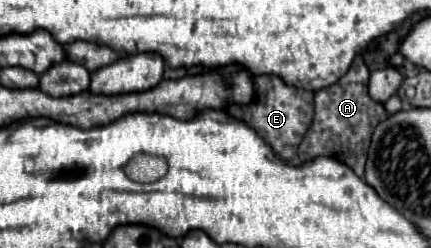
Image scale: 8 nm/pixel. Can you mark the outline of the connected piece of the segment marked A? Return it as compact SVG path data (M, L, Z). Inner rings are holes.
M357 57L351 69L335 85L315 93L313 123L297 149L301 161L311 161L319 155L333 157L349 165L359 177L363 177L365 161L367 161L367 147L371 145L371 135L375 127L383 119L387 119L387 111L383 109L383 105L373 101L367 95L367 83L369 83L369 69L363 57Z

